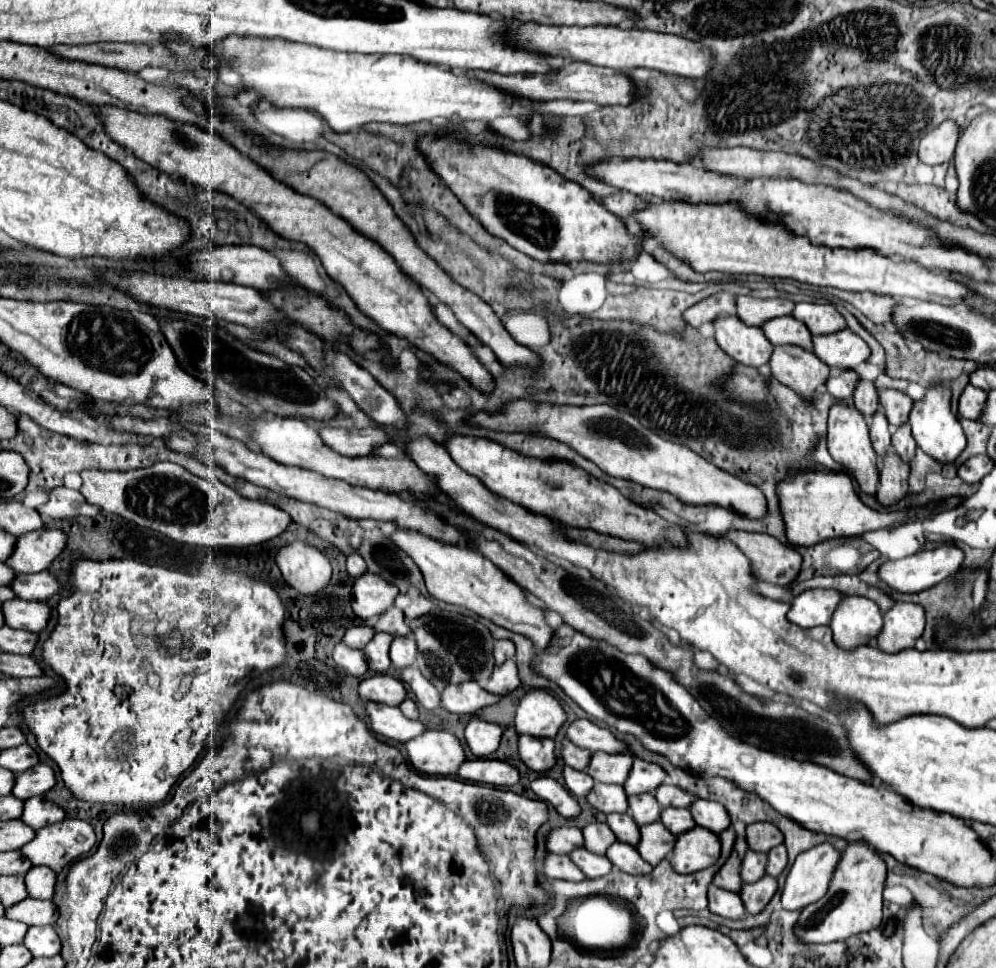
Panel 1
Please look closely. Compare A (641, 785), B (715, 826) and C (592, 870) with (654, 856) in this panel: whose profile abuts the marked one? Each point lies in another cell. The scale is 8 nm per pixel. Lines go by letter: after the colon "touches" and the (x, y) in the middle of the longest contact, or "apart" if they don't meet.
A: apart
B: apart
C: apart

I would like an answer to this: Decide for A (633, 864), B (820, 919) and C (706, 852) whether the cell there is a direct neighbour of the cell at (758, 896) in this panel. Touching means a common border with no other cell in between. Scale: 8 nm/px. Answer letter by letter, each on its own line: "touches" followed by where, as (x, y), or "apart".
A: apart
B: apart
C: apart

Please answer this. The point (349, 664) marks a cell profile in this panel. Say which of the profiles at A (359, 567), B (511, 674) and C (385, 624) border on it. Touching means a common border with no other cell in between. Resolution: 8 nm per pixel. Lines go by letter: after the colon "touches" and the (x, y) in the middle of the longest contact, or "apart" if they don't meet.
A: apart
B: apart
C: apart

